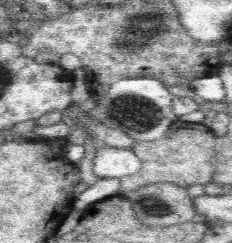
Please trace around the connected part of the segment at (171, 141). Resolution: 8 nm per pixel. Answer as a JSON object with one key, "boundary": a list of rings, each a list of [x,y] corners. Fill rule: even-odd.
{"boundary":[[[177,120],[164,137],[156,141],[135,141],[134,152],[141,160],[141,169],[135,174],[120,178],[120,192],[118,196],[134,193],[146,185],[154,185],[156,182],[168,182],[179,187],[189,187],[195,184],[206,184],[214,175],[214,169],[210,169],[210,159],[214,158],[214,135],[206,123],[184,123]]]}

